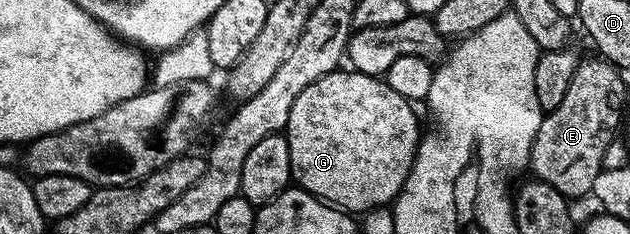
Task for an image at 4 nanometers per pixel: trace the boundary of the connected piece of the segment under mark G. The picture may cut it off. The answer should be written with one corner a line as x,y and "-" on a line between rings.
339,68
332,71
328,76
320,76
300,96
296,96
296,104
292,104
292,112
288,116
288,124
284,131
284,137
290,149
290,172
293,181
315,198
321,198
324,202
329,202
332,206
337,206
340,210
347,212
365,212
374,210
378,206
390,206
394,199
402,190
406,178
410,175
410,169
414,163
414,157
418,151
420,141
420,129
418,130
418,118
414,115
415,107
400,92
392,92
392,88
381,77
372,74
362,74
353,68

